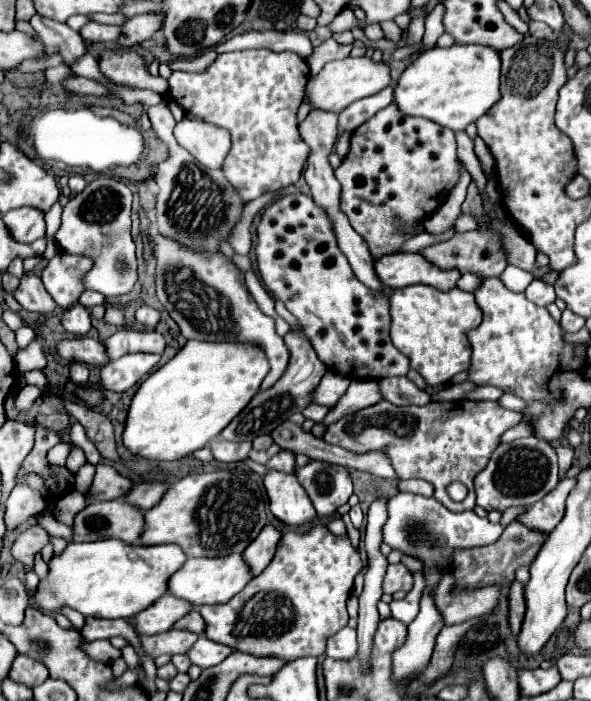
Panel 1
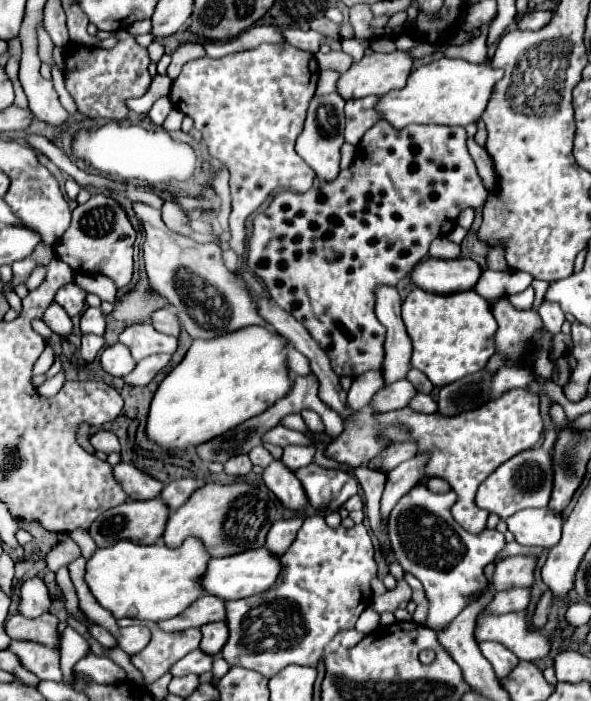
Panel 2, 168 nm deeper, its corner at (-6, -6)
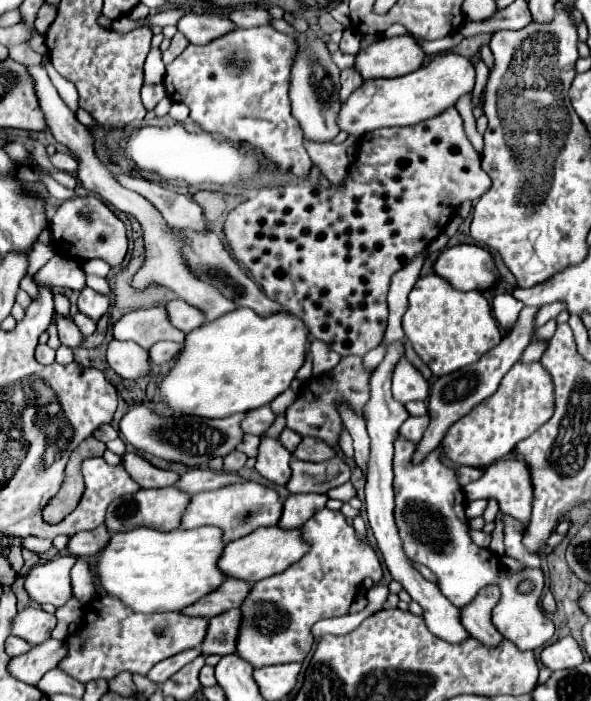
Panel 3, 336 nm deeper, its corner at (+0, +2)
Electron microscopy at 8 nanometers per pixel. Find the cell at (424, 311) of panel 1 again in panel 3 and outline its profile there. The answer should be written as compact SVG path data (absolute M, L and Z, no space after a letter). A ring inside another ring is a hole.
M436 274L422 276L412 288L408 310L402 316L402 330L414 352L434 376L444 376L474 364L502 340L488 300L480 292L458 292Z

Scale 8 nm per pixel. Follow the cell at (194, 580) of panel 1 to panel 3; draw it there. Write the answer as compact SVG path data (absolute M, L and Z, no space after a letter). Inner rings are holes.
M268 526L268 528L258 528L252 534L226 544L224 552L220 554L218 568L226 578L258 582L268 576L284 572L290 564L300 560L306 552L308 552L308 546L302 542L298 528L296 530L282 530L278 526Z

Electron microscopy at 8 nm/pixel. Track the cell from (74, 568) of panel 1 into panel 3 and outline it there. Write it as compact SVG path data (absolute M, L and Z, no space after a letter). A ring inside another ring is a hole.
M200 526L196 530L172 530L172 532L158 532L150 528L136 528L132 532L118 532L112 534L106 548L96 554L96 574L100 586L106 594L118 598L124 606L134 612L150 614L150 612L178 612L192 602L200 600L208 592L216 590L224 582L224 576L216 568L216 560L222 554L224 542L220 538L220 528L216 526Z

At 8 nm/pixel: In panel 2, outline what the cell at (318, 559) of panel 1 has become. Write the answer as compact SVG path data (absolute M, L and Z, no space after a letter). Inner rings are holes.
M322 514L306 518L294 544L282 556L282 566L282 576L278 576L278 584L274 584L270 590L226 604L226 622L230 624L230 638L222 648L222 658L230 666L256 670L266 678L272 678L288 664L316 666L322 658L324 646L336 636L336 632L354 626L362 610L370 606L370 582L378 576L374 546L364 524L356 524L352 528L338 526L336 530L324 522Z

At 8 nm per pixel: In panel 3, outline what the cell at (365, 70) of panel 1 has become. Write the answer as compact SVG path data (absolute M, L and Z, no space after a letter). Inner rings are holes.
M394 36L360 50L354 68L360 72L362 80L398 78L420 68L422 60L424 52L410 36Z

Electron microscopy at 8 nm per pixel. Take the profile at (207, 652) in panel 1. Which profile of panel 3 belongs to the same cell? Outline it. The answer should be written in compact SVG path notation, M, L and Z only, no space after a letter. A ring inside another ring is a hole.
M190 648L190 650L184 650L184 652L178 652L176 656L170 656L162 662L158 662L150 672L148 672L148 678L156 684L162 684L164 680L168 680L172 674L176 674L182 666L186 666L188 662L192 662L196 656L200 656L200 650L198 648Z

